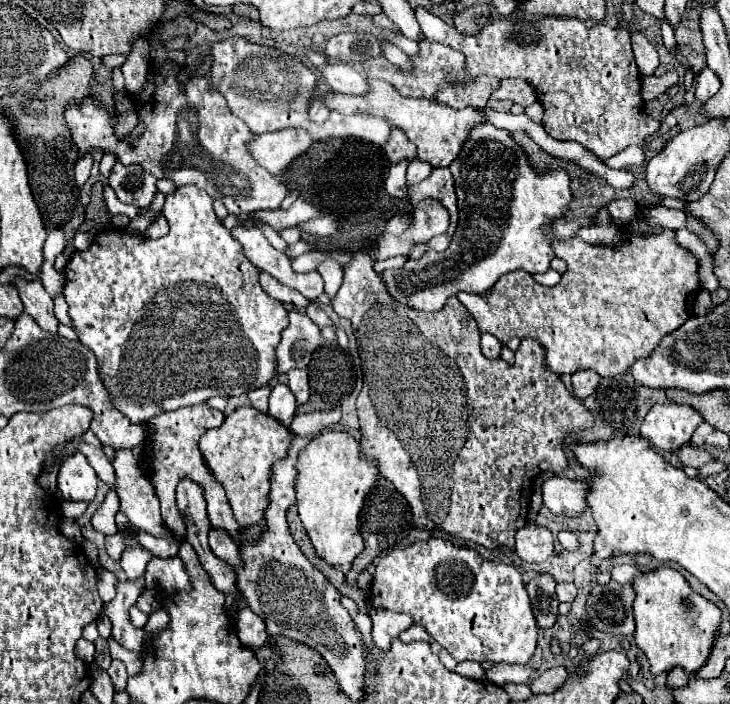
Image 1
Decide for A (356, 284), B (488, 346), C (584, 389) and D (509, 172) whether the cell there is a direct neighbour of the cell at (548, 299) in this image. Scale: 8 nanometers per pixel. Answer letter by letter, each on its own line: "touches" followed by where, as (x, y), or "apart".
A: touches (545, 353)
B: touches (494, 336)
C: touches (587, 369)
D: touches (495, 283)

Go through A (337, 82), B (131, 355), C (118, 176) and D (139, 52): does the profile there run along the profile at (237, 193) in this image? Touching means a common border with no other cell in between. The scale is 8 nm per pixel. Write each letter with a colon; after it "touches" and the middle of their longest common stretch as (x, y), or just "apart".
A: apart
B: touches (197, 187)
C: touches (138, 165)
D: touches (144, 88)

